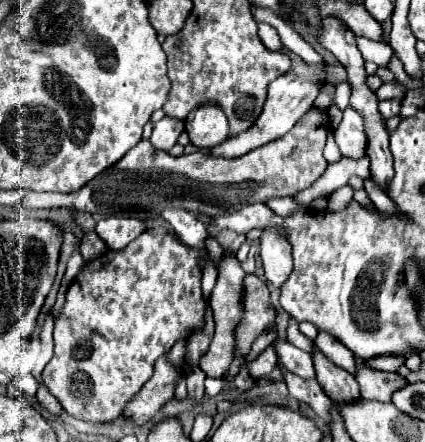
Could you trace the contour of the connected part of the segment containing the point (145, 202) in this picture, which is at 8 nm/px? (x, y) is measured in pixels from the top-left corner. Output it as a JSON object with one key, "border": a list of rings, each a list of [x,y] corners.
{"border":[[[313,108],[309,110],[291,132],[279,140],[265,144],[235,160],[219,160],[205,152],[193,152],[183,156],[171,156],[151,146],[149,140],[141,140],[115,168],[107,168],[103,176],[95,176],[87,188],[79,192],[63,194],[39,194],[35,190],[23,190],[23,204],[29,208],[71,208],[89,214],[113,216],[117,212],[135,210],[145,214],[159,214],[165,208],[183,208],[199,216],[221,216],[239,212],[243,206],[267,202],[271,198],[295,196],[309,188],[325,170],[327,160],[323,156],[327,132],[323,116]]]}

